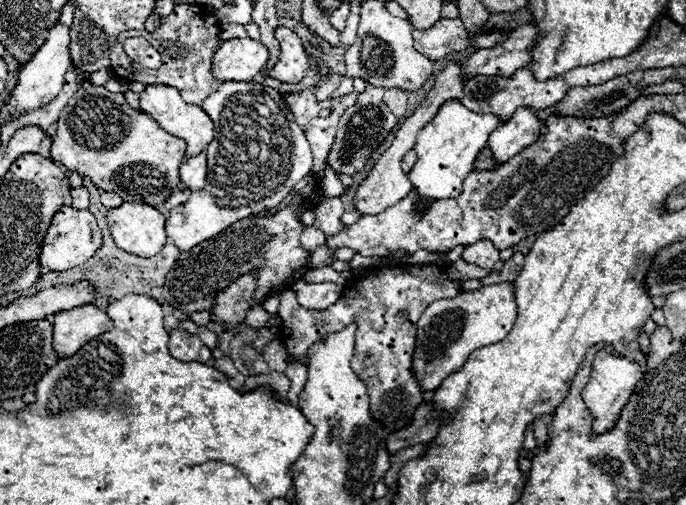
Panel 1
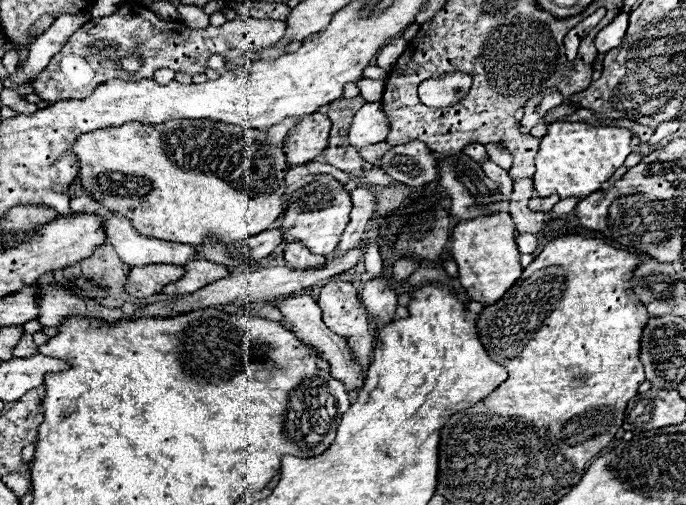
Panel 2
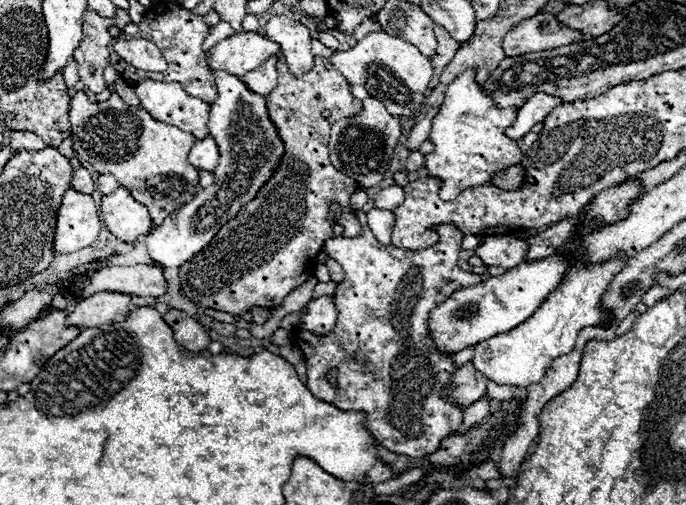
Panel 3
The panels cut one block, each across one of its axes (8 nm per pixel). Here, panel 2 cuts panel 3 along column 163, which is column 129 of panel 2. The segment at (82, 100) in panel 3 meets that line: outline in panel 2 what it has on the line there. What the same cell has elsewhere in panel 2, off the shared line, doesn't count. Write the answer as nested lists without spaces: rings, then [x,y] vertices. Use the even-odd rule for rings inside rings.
[[[192,120],[162,124],[128,122],[82,134],[72,144],[72,152],[80,166],[78,180],[88,196],[92,196],[106,212],[128,218],[136,232],[146,238],[202,246],[208,236],[216,236],[222,244],[238,244],[248,236],[268,230],[284,208],[282,194],[286,190],[284,176],[288,164],[282,148],[272,148],[262,130]]]

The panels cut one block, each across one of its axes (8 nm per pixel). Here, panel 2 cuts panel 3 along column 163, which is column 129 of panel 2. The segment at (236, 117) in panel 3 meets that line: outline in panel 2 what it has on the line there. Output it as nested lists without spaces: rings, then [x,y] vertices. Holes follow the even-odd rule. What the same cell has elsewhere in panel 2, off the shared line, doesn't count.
[[[106,214],[106,220],[108,220],[106,242],[114,246],[118,256],[128,266],[146,266],[146,264],[184,266],[196,258],[198,252],[196,246],[144,238],[136,234],[132,224],[120,214]]]

